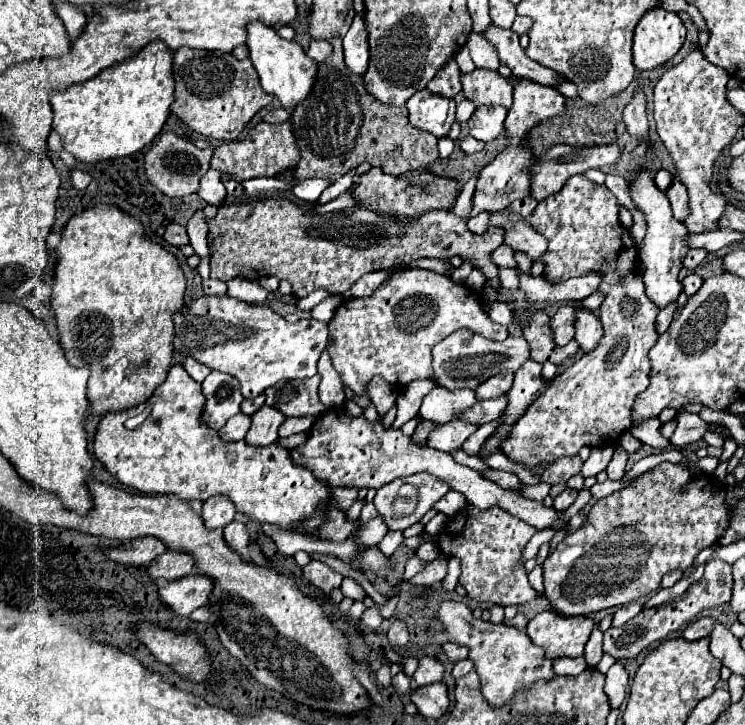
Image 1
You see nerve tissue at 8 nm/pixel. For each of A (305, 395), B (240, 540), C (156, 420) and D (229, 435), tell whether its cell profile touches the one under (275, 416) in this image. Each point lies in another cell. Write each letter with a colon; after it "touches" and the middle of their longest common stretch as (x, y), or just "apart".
A: touches (276, 409)
B: apart
C: touches (258, 445)
D: touches (248, 428)

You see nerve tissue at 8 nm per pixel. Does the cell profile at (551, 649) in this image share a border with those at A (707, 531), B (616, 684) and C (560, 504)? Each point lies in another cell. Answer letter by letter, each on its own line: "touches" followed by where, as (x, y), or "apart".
A: touches (568, 616)
B: apart
C: apart

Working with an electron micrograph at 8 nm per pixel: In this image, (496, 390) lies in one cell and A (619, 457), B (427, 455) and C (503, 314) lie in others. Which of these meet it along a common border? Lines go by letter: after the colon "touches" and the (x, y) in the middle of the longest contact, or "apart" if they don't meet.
A: apart
B: apart
C: apart

